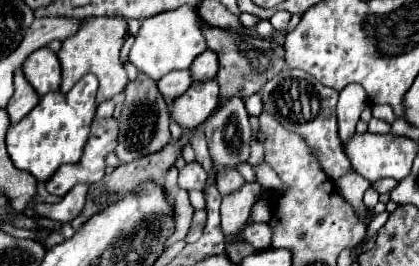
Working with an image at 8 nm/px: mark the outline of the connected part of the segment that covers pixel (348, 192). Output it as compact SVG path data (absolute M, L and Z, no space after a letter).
M353 169L349 173L345 173L339 181L337 181L337 189L339 193L353 205L357 217L363 221L363 223L369 223L369 217L367 217L367 207L363 203L363 193L369 189L369 181L359 177L359 173L355 173Z

